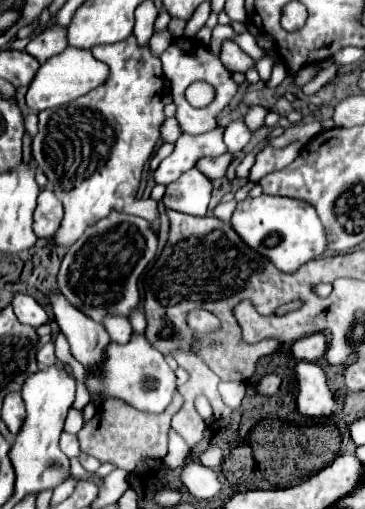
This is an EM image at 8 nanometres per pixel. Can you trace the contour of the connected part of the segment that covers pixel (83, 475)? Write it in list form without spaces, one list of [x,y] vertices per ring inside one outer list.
[[[78,457],[71,458],[70,464],[72,475],[77,476],[82,480],[93,482],[98,487],[101,487],[101,485],[103,484],[103,480],[95,477],[92,473],[89,473],[86,470],[84,470],[82,465],[80,464]]]

